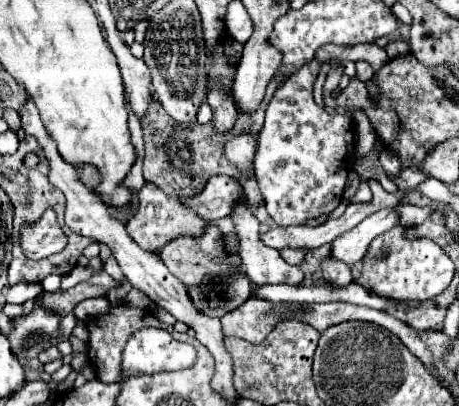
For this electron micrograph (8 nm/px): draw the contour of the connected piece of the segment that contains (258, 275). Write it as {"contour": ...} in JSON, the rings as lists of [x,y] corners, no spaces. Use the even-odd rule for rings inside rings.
{"contour":[[[241,199],[233,213],[231,213],[231,219],[235,221],[235,235],[239,237],[239,257],[241,257],[241,265],[249,277],[249,281],[255,285],[255,287],[261,287],[261,285],[301,285],[305,281],[305,273],[295,267],[295,265],[289,265],[281,253],[277,249],[271,249],[267,245],[263,245],[263,241],[259,239],[259,221],[253,217],[253,213],[249,211],[247,207],[247,201]]]}

